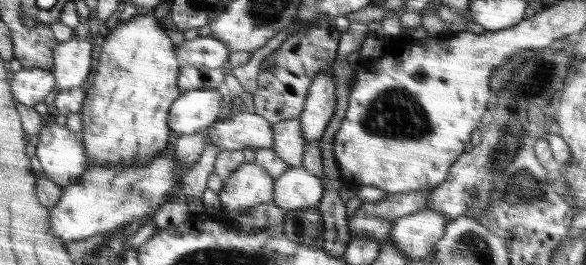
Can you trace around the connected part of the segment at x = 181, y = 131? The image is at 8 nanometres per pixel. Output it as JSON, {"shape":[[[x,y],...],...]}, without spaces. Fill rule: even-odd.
{"shape":[[[191,89],[181,93],[168,112],[168,125],[179,136],[196,133],[220,115],[223,89]]]}

